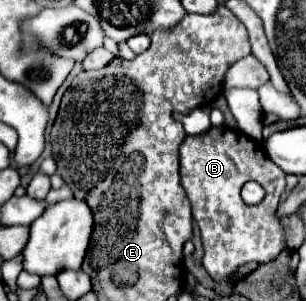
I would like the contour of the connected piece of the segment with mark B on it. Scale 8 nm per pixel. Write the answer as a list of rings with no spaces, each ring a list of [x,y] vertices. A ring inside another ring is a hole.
[[[209,128],[201,136],[187,136],[179,148],[181,182],[191,200],[193,218],[199,224],[203,242],[203,266],[215,280],[229,278],[247,262],[265,264],[275,260],[285,250],[283,224],[277,218],[277,206],[285,190],[285,172],[273,164],[259,142],[243,132]],[[255,180],[265,188],[263,202],[249,206],[241,198],[245,182]],[[237,218],[237,224],[233,224]]]

